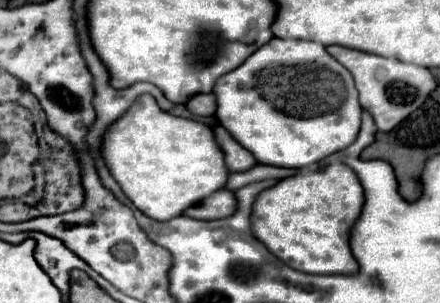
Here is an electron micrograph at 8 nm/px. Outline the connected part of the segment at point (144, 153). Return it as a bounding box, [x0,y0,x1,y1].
[102,95,228,221]

